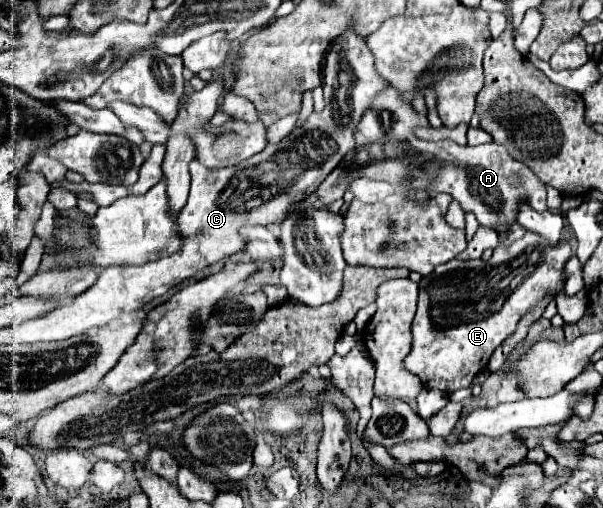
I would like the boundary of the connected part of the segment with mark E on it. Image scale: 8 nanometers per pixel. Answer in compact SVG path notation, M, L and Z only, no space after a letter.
M525 233L523 239L515 241L513 245L499 245L493 251L493 257L489 261L459 261L451 259L439 267L427 277L421 277L419 281L419 303L417 303L417 315L413 321L413 351L409 353L405 365L411 369L411 373L419 375L421 383L429 389L439 389L441 393L449 395L459 389L469 389L473 377L487 367L489 357L493 351L515 331L519 319L537 305L549 291L557 291L555 301L559 315L565 323L575 323L583 317L587 307L587 293L581 291L575 297L567 297L563 291L561 273L571 257L573 249L569 241L563 237L557 245L551 245L545 237L537 233Z

